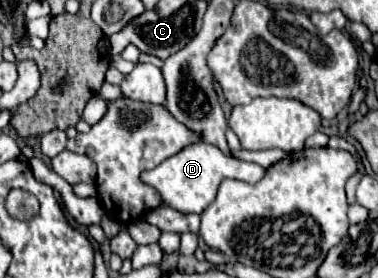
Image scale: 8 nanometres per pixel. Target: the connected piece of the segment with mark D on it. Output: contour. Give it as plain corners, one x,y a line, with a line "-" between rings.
191,143
185,149
181,149
177,155
165,159
161,165
157,165
151,171
141,173
141,181
155,187
163,203
167,207
173,207
181,213
201,213
207,205
213,203
217,195
217,187
223,179
237,179
245,183
257,183
265,175
265,169
257,163
247,163
235,157
227,157
219,147
211,143

